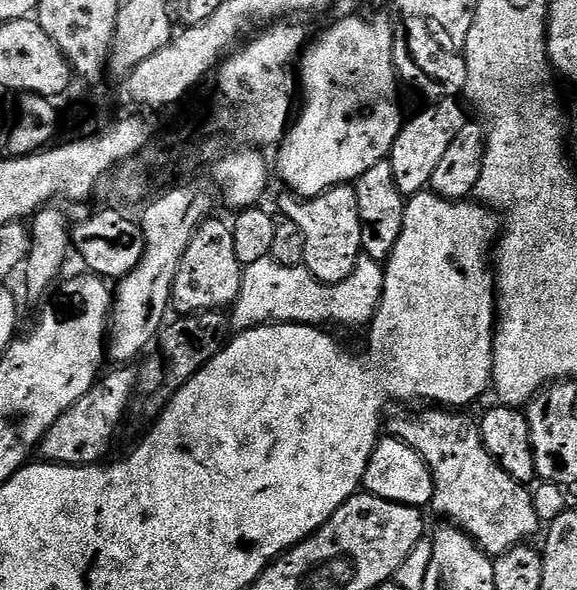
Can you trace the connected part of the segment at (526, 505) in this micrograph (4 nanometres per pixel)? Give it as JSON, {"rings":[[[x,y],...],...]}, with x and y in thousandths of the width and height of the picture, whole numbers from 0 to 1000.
{"rings":[[[763,688],[738,690],[738,698],[709,698],[704,705],[688,705],[681,714],[672,714],[671,732],[676,741],[697,746],[740,790],[750,812],[749,866],[764,875],[773,875],[780,890],[801,895],[827,924],[839,932],[849,946],[870,942],[884,936],[893,925],[922,917],[931,893],[939,893],[939,881],[931,875],[924,834],[912,822],[901,820],[844,763],[834,741],[834,720],[825,710],[806,705],[804,697],[780,695]]]}

